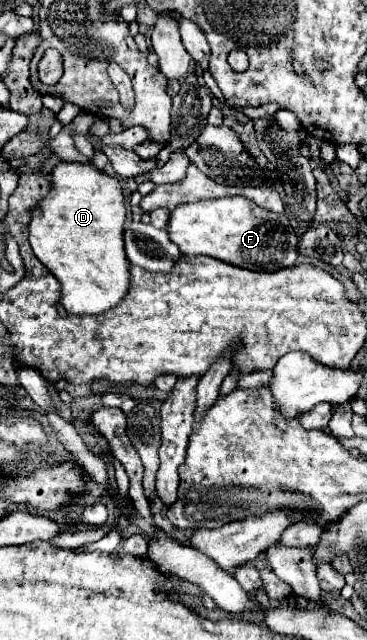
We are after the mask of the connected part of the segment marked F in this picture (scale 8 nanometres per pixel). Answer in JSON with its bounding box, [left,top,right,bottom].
[169,197,299,271]

